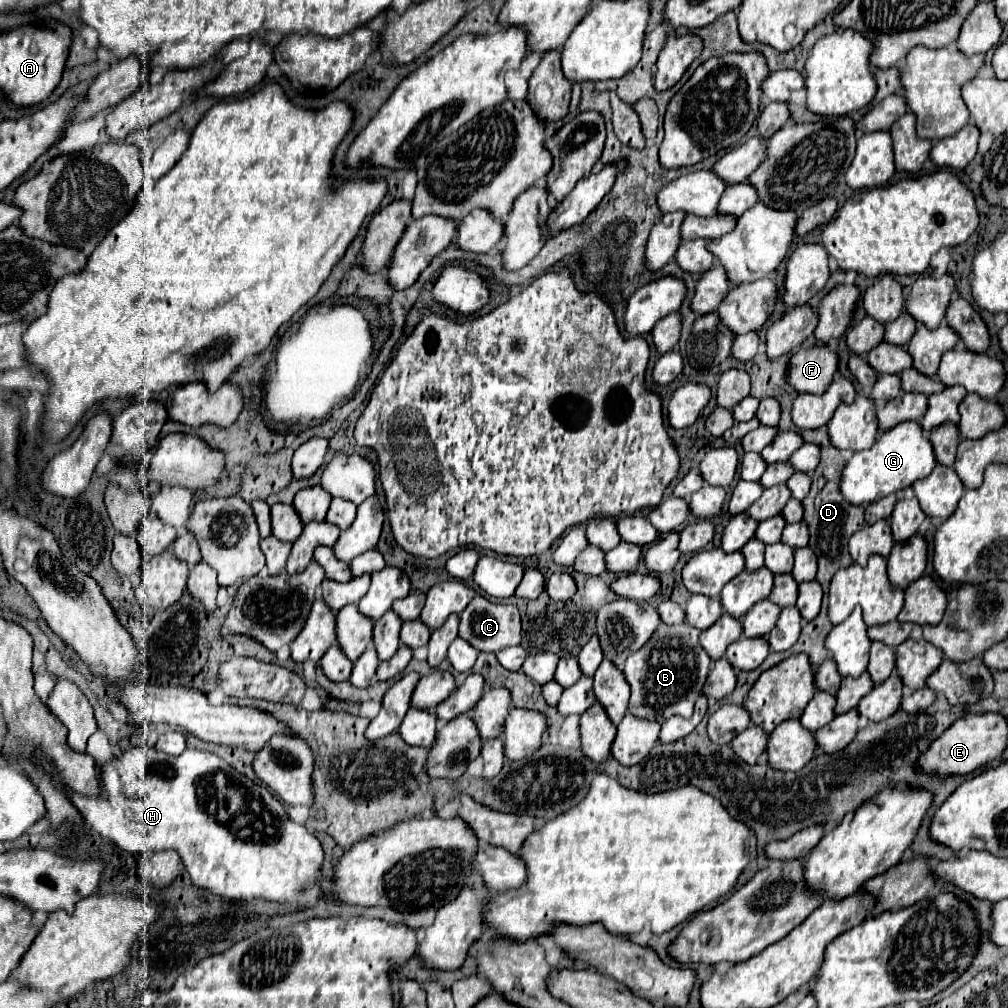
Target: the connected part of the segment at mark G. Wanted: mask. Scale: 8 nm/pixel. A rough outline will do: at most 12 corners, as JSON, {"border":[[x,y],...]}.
{"border":[[910,420],[854,452],[840,488],[866,506],[926,478],[932,442]]}

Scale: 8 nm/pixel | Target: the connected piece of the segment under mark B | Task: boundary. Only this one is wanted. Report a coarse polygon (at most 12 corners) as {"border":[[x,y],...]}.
{"border":[[660,624],[626,660],[630,712],[692,716],[712,658],[698,628]]}

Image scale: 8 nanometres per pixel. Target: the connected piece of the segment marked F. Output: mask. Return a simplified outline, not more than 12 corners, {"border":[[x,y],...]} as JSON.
{"border":[[828,344],[800,348],[788,366],[790,386],[822,394],[838,370]]}

